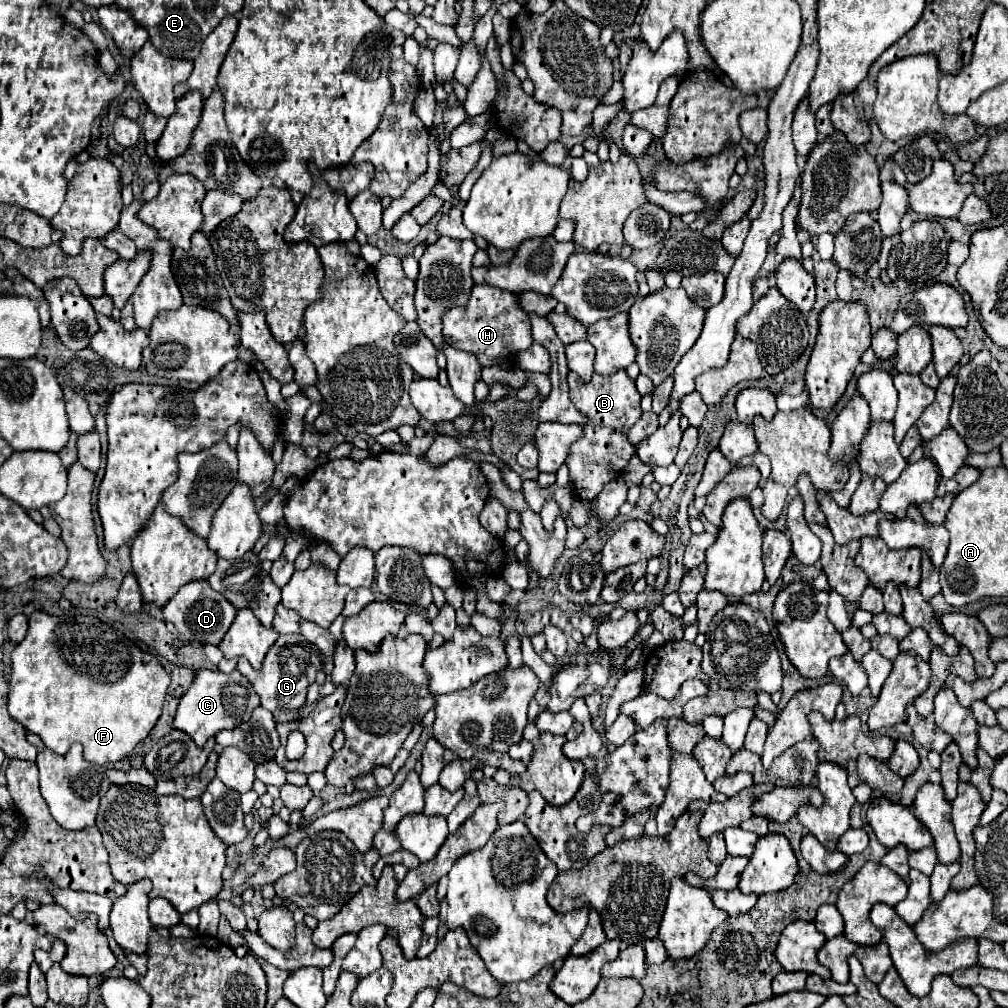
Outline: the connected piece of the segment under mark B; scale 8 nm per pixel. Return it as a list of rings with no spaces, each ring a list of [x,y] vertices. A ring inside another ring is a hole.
[[[619,369],[609,377],[595,373],[589,383],[581,381],[577,373],[569,371],[567,383],[573,405],[589,421],[583,425],[583,435],[571,445],[565,465],[569,467],[569,479],[575,495],[583,501],[593,501],[609,481],[617,479],[623,473],[629,459],[635,455],[635,449],[627,439],[627,431],[641,417],[641,395],[635,387],[635,381],[625,373],[625,369]]]

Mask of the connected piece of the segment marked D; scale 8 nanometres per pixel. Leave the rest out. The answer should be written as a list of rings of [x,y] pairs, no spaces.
[[[191,581],[181,593],[177,593],[177,597],[173,597],[173,601],[169,601],[169,605],[165,605],[163,617],[165,621],[171,621],[177,633],[185,635],[187,641],[219,645],[235,619],[235,607],[221,593],[211,589],[209,581]]]

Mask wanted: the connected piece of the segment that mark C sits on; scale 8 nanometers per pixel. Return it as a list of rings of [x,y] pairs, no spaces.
[[[199,669],[195,673],[195,679],[187,693],[181,697],[177,715],[173,721],[175,729],[185,731],[187,735],[193,737],[193,741],[203,747],[209,737],[213,737],[221,729],[235,729],[243,721],[247,721],[253,713],[253,709],[259,705],[259,697],[237,669],[233,673],[221,673],[221,671],[209,671],[209,669]]]

